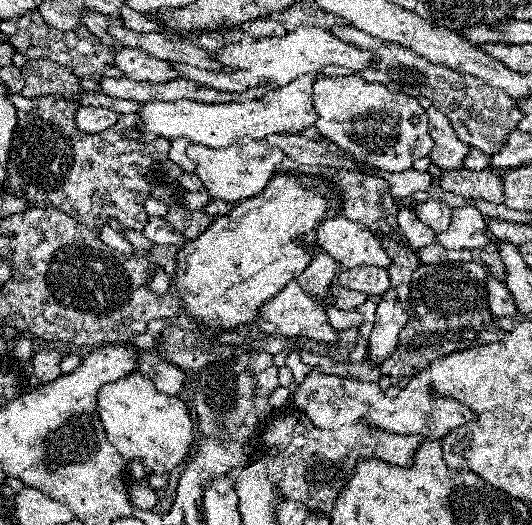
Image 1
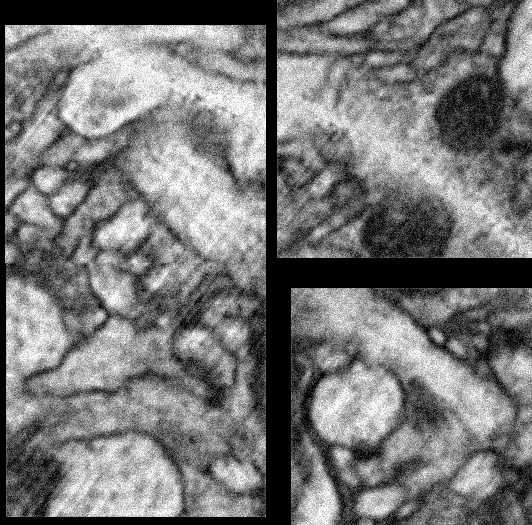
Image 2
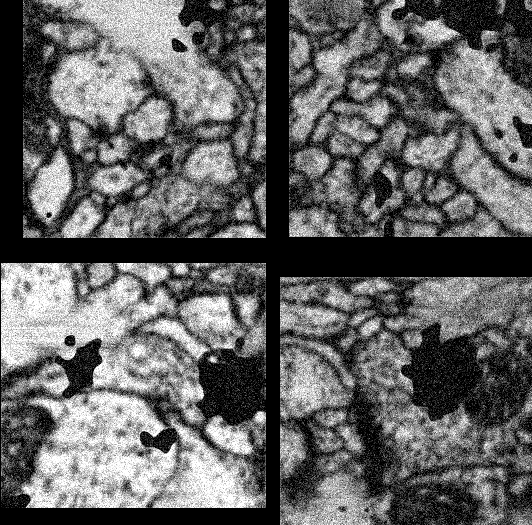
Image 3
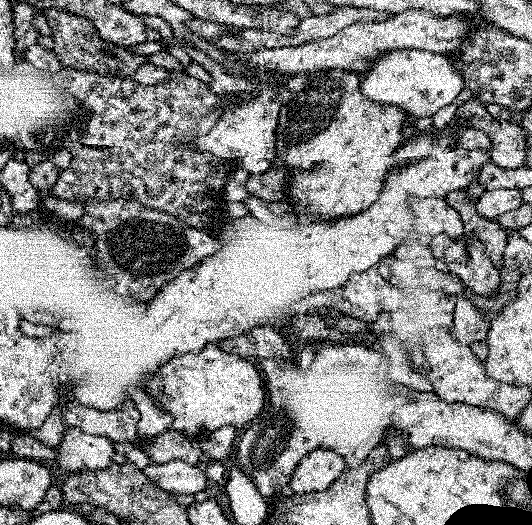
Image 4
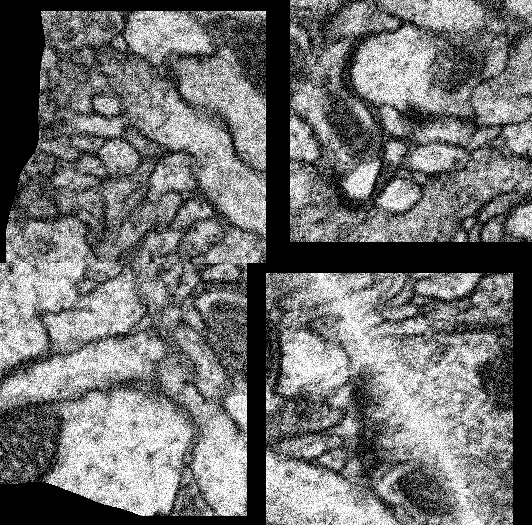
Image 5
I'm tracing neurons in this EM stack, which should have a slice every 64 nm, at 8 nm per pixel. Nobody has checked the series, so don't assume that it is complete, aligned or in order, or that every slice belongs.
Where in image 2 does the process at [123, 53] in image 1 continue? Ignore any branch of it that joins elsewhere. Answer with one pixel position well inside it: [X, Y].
[351, 23]

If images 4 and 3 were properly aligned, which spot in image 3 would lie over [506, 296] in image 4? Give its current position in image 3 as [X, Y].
[344, 226]

